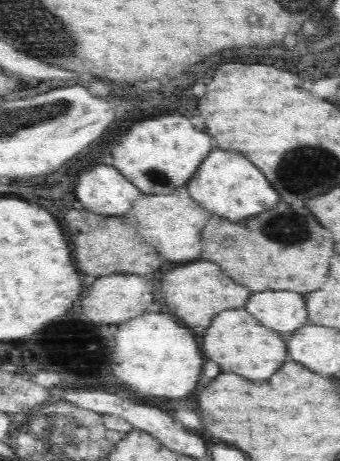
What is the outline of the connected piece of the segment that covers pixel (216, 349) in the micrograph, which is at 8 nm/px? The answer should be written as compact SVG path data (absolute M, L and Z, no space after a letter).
M245 307L223 311L221 315L213 317L203 336L202 351L206 359L218 363L221 371L237 373L251 381L267 381L281 369L288 357L286 337L261 325Z

